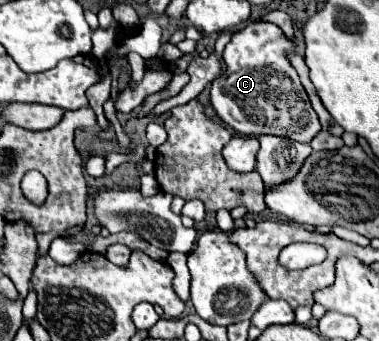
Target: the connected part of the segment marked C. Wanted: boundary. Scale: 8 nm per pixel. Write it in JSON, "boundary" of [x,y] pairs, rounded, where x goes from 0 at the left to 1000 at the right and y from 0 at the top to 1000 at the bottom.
{"boundary":[[[660,62],[644,85],[612,97],[607,126],[596,132],[596,208],[559,238],[554,308],[565,314],[570,337],[639,402],[739,396],[786,419],[818,419],[828,396],[839,396],[844,355],[818,308],[781,202],[770,202],[760,185],[760,150],[781,150],[781,120],[760,114],[739,79],[707,62]]]}

